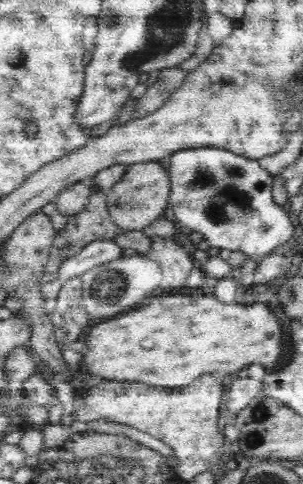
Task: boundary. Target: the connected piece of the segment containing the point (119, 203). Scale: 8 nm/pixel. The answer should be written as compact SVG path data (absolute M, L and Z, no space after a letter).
M161 161L130 164L124 175L106 191L107 209L114 223L125 231L148 228L163 217L171 194L171 179L166 163Z

